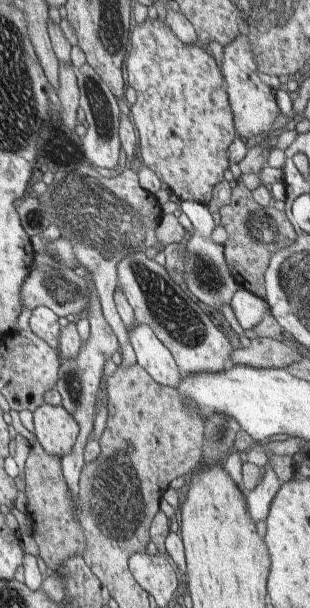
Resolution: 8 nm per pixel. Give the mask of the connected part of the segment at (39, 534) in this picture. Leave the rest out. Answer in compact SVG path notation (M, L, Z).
M33 441L31 450L27 451L24 465L25 481L27 486L27 513L32 520L32 537L39 545L41 559L46 566L55 574L55 569L75 557L85 553L87 541L85 531L81 525L81 501L73 501L71 489L69 489L63 475L60 457L49 455L39 441Z

